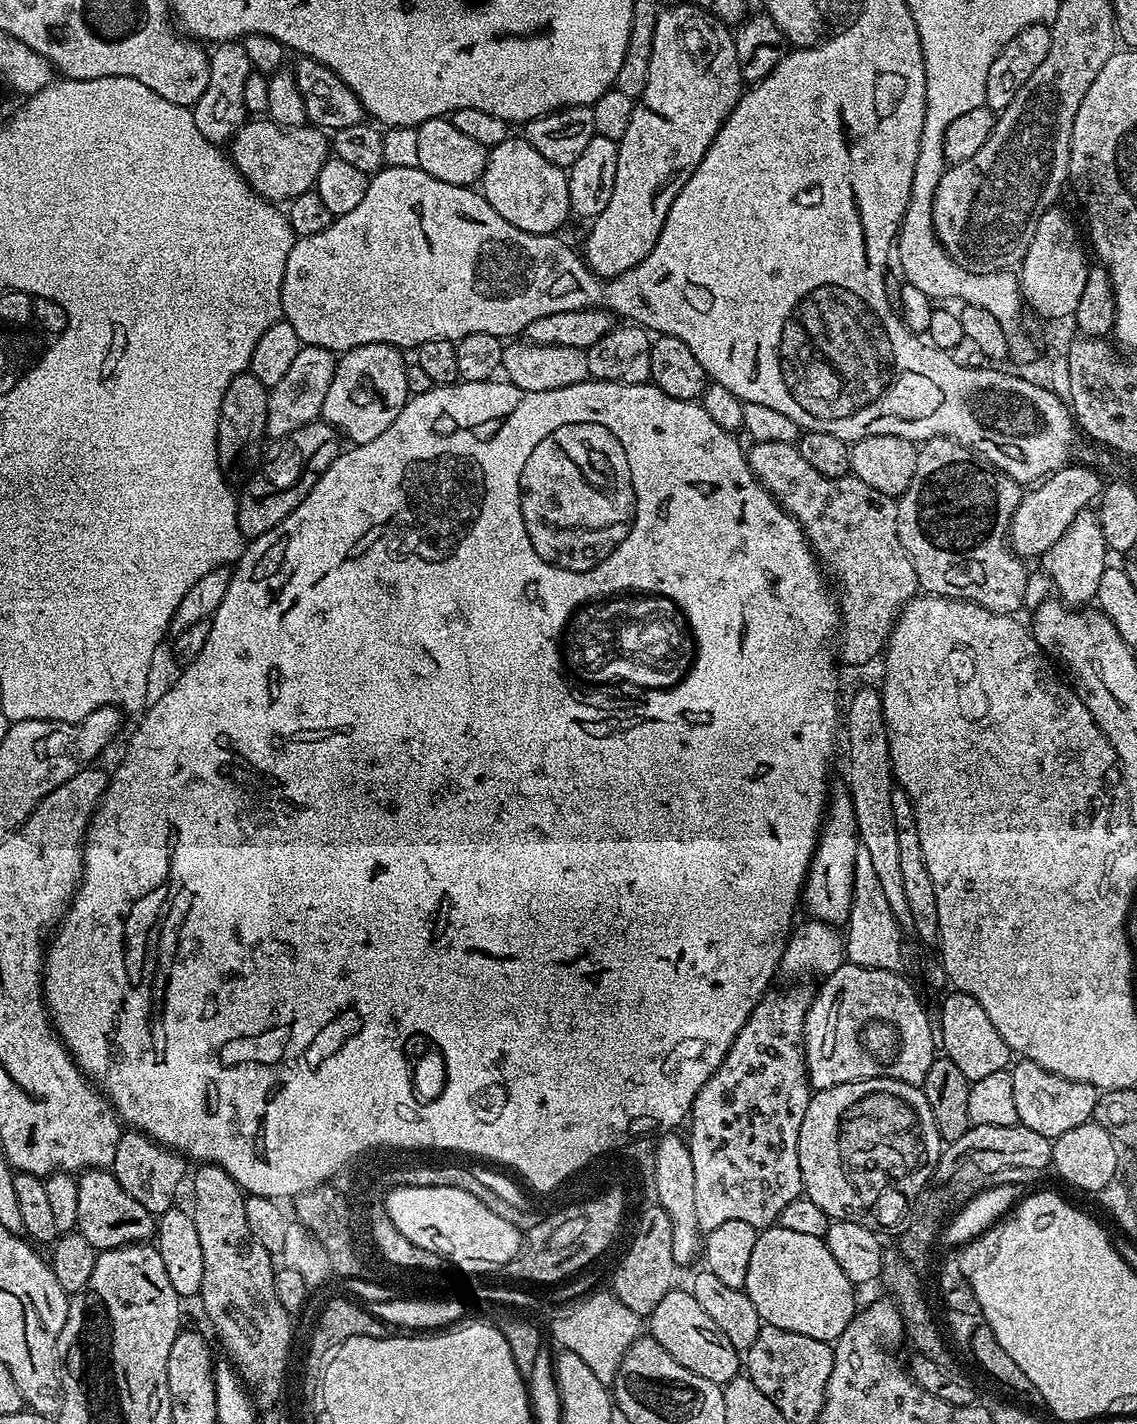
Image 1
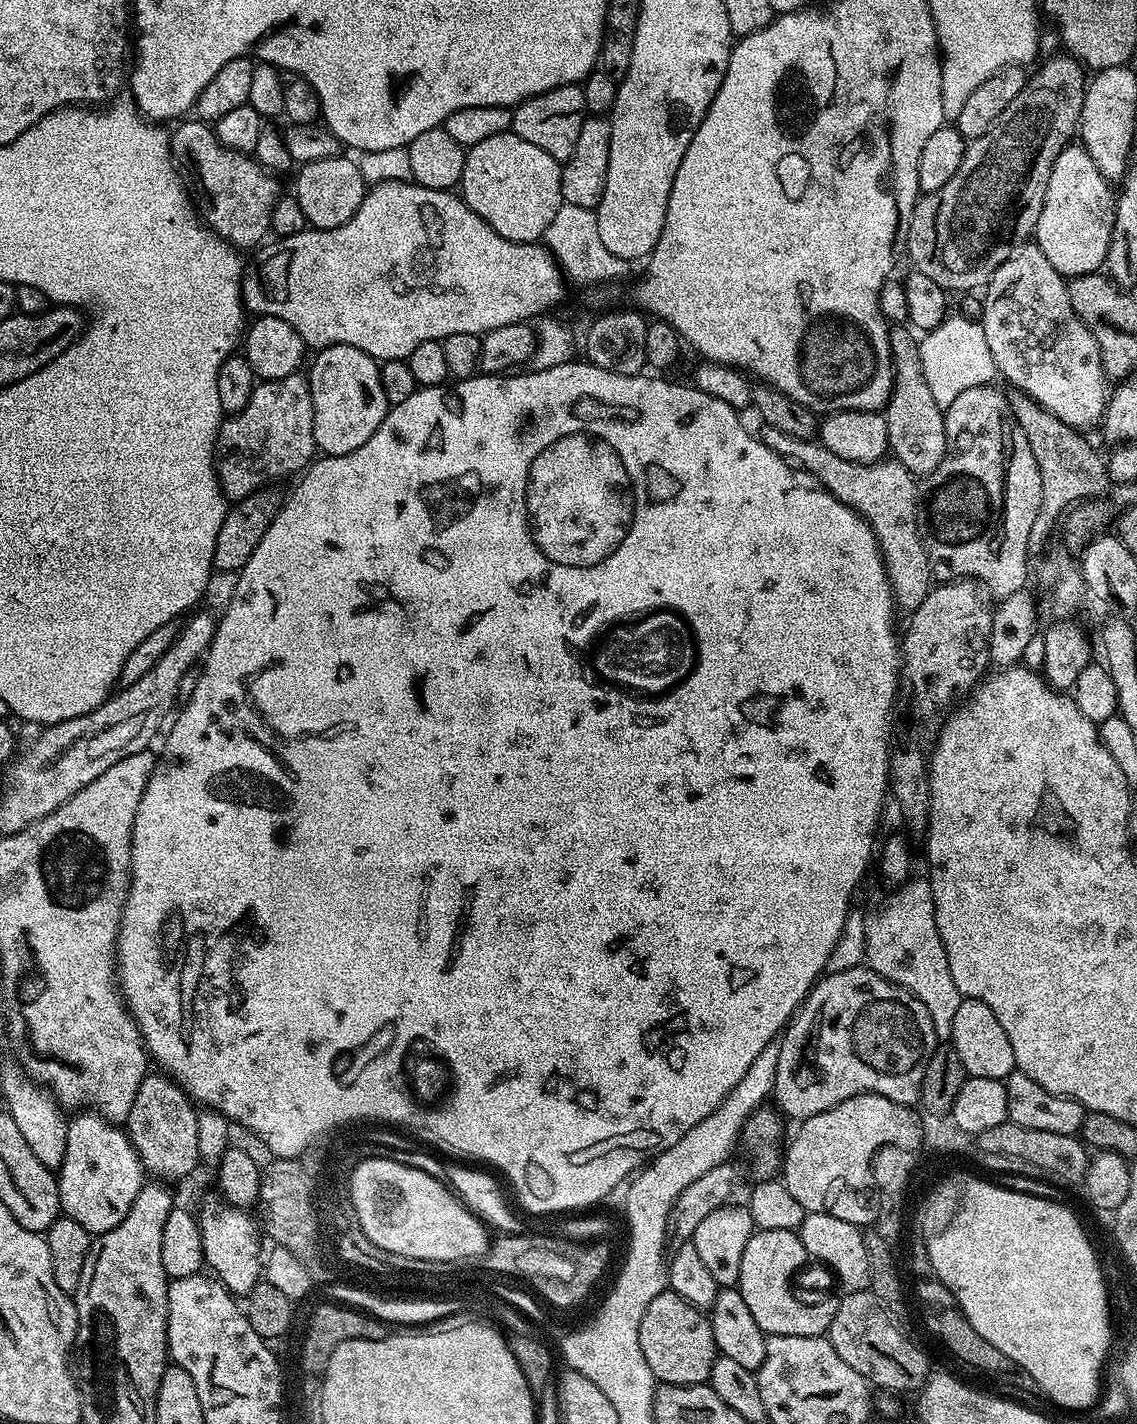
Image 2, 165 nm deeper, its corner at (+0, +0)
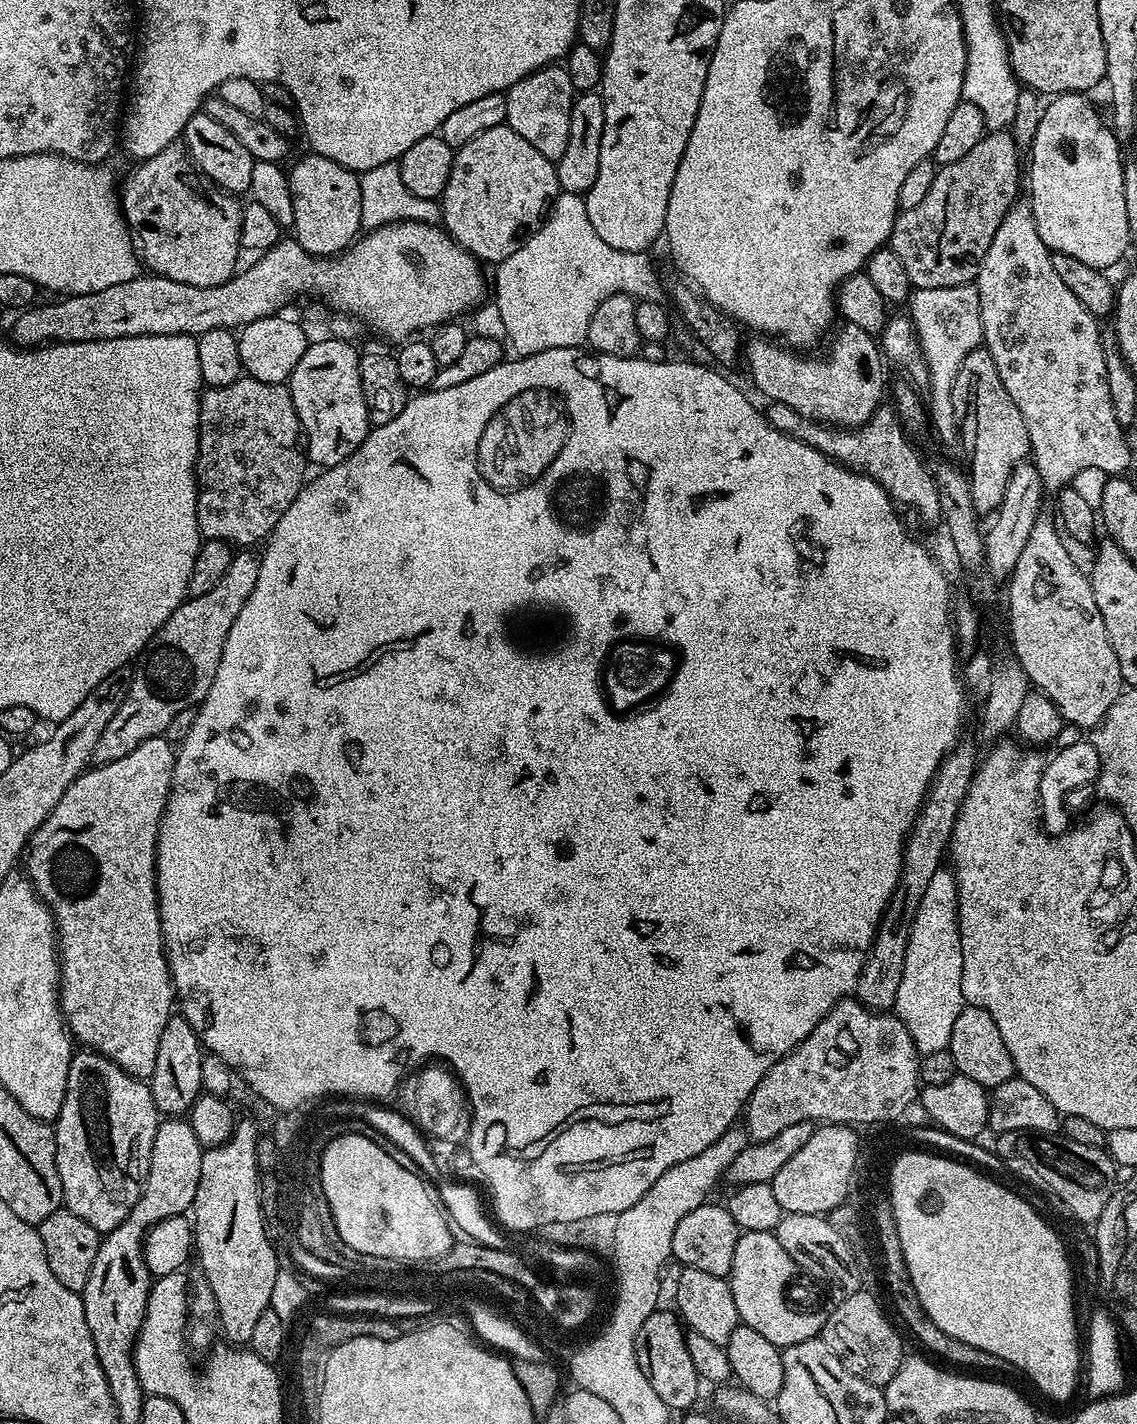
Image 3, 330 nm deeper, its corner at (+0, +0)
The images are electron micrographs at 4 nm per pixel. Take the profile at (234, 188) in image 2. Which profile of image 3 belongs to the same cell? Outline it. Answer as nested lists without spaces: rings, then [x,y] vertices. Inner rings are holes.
[[[180,142],[166,146],[162,154],[154,154],[154,158],[137,163],[135,167],[132,177],[125,184],[123,181],[118,199],[143,267],[149,273],[199,288],[218,286],[232,279],[238,268],[236,259],[242,256],[240,227],[244,210],[241,201],[236,201],[239,199],[233,193],[217,188],[211,180],[202,178],[188,155],[188,149]]]

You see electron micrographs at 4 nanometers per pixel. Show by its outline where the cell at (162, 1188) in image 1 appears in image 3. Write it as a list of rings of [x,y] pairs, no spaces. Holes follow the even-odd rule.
[[[174,1014],[166,1022],[162,1029],[162,1039],[158,1042],[158,1058],[154,1058],[154,1074],[150,1078],[152,1097],[156,1103],[156,1110],[161,1114],[186,1114],[192,1108],[194,1101],[202,1095],[202,1058],[205,1053],[202,1051],[199,1036],[186,1022],[186,1018]]]

